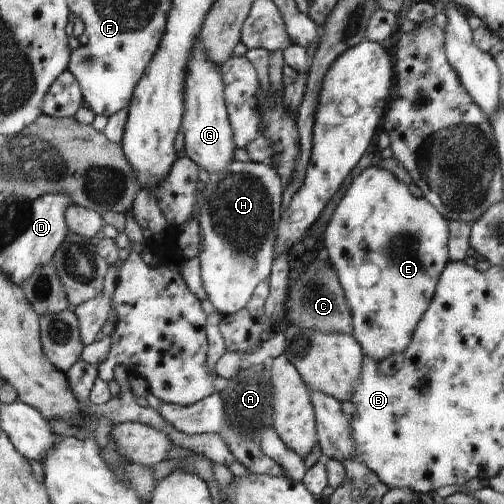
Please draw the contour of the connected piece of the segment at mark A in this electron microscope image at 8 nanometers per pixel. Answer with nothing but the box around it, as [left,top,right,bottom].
[217,358,284,477]

